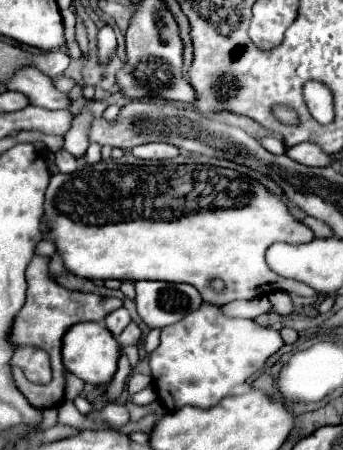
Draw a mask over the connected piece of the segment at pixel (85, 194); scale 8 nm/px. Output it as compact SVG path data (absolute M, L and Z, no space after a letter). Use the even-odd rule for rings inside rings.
M99 161L95 165L89 165L85 167L83 171L77 171L73 175L63 175L63 173L57 173L51 177L51 183L49 183L49 189L47 189L47 195L45 195L45 213L49 215L51 219L51 235L57 243L57 249L63 257L63 263L65 267L79 275L79 277L87 277L87 279L121 279L121 281L137 281L137 279L157 279L157 281L171 281L171 283L189 283L193 287L197 287L197 291L201 293L201 297L205 301L211 301L215 305L225 305L225 303L231 303L235 299L255 299L259 295L265 295L265 293L253 293L257 289L271 289L271 291L287 291L287 293L295 293L295 295L307 295L307 297L313 297L315 291L305 285L305 283L297 283L297 281L291 281L291 279L285 279L277 273L273 273L265 261L265 251L269 249L271 243L277 243L277 241L283 241L283 243L309 243L315 235L313 231L301 223L299 219L295 219L289 211L289 207L283 203L281 197L277 197L275 193L271 193L267 187L263 187L259 181L239 173L239 171L233 171L233 169L221 169L221 167L213 167L213 165L117 165L113 161L105 163L105 161ZM213 279L221 279L225 283L223 291L215 291L209 283Z

